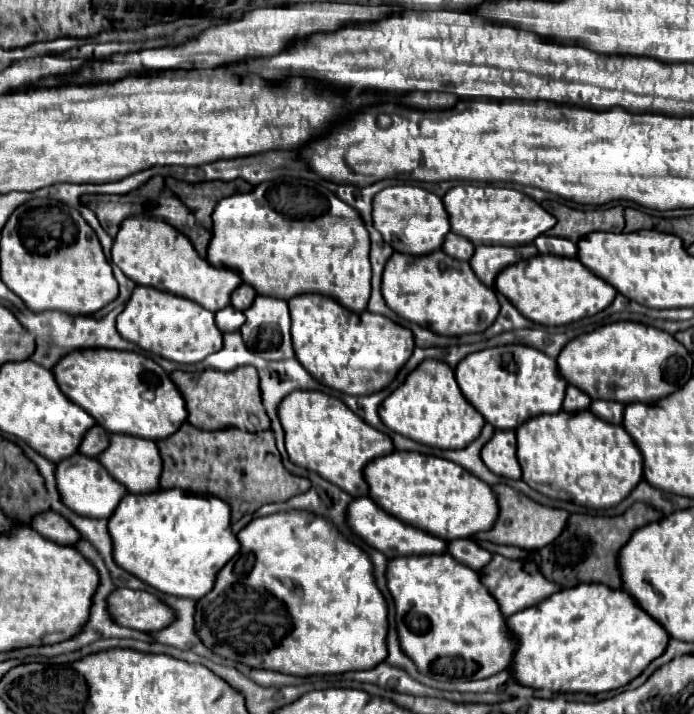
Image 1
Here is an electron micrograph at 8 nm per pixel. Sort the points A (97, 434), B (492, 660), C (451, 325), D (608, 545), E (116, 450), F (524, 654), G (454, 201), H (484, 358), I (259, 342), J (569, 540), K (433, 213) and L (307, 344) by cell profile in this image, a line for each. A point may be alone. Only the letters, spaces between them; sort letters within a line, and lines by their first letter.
A
B
C
D J
E
F
G
H
I
K
L

